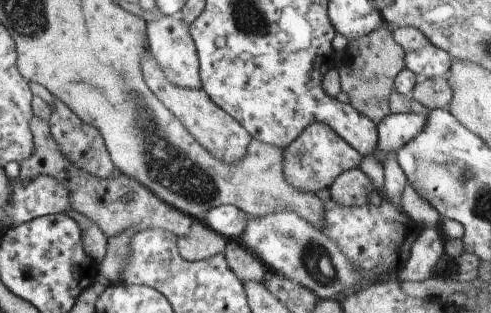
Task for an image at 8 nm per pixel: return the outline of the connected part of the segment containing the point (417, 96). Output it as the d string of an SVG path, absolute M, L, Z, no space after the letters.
M446 77L419 79L410 96L426 109L446 108L450 103L452 92Z

